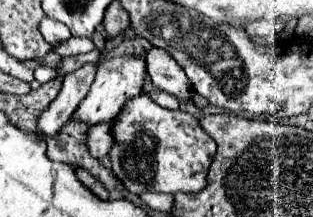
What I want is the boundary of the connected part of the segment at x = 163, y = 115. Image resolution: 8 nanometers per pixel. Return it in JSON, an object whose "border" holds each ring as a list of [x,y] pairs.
{"border":[[[136,97],[124,105],[114,123],[114,147],[110,149],[112,173],[122,181],[122,185],[132,195],[142,195],[146,191],[156,193],[198,193],[206,187],[206,175],[216,153],[216,143],[212,137],[204,135],[200,121],[184,111],[170,111],[156,105],[150,97]]]}

